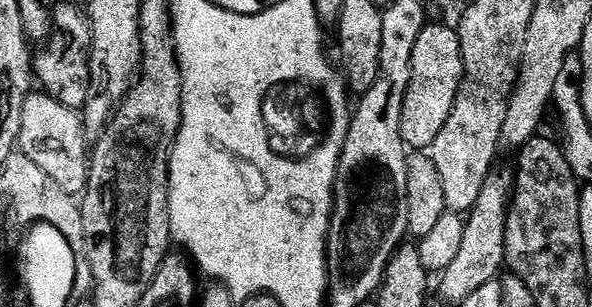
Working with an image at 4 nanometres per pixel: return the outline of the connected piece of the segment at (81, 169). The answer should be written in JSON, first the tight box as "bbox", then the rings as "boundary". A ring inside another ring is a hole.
{"bbox":[17,91,91,194],"boundary":[[[30,91],[23,106],[23,122],[17,142],[20,155],[31,158],[43,174],[51,174],[65,192],[81,194],[89,187],[91,144],[86,137],[82,117],[74,109],[51,98],[48,92]]]}

